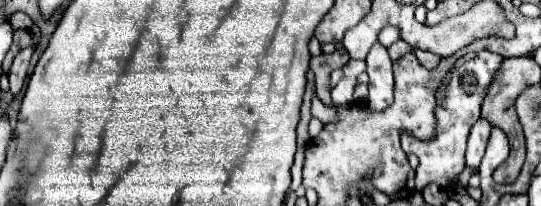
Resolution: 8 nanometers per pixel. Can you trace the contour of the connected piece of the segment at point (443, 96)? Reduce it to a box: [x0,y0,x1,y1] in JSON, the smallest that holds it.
[401,52,503,190]

